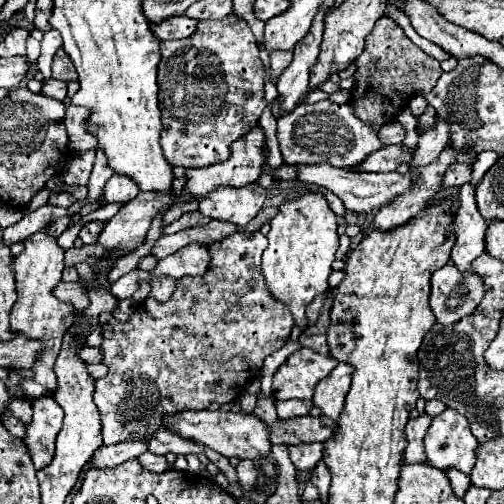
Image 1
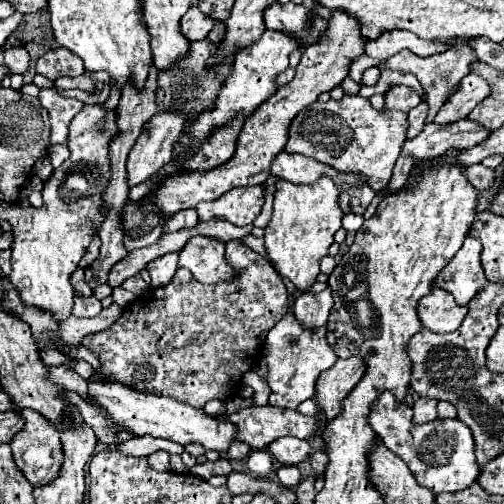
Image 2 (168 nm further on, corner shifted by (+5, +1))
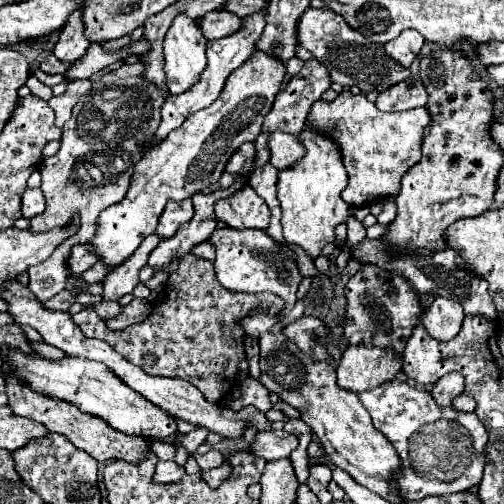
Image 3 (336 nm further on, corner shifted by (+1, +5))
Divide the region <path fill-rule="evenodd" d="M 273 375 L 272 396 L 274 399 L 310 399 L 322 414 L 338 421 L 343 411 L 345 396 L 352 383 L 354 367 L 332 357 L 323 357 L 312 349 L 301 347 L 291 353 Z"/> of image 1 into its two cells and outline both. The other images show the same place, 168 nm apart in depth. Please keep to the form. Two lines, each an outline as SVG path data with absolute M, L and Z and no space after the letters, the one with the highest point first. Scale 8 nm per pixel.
M305 347L297 349L273 375L273 398L312 400L319 381L327 377L337 364L338 361L333 356L323 357Z
M341 363L329 372L327 377L319 381L312 397L313 406L322 411L322 414L338 421L343 411L345 396L352 383L354 367L348 363Z

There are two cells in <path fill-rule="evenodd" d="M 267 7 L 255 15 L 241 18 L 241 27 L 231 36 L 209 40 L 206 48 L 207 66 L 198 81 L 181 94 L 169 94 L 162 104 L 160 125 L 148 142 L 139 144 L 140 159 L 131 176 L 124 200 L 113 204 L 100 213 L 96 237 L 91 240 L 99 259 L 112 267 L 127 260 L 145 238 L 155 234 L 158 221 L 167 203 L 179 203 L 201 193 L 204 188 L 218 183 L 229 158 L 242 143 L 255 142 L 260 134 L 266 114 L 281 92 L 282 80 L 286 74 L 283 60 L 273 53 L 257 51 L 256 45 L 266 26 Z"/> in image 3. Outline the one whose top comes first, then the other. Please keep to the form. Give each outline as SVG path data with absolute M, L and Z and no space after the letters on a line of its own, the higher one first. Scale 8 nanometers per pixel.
M262 7L261 11L255 12L255 15L245 16L241 18L241 27L237 32L231 34L231 36L225 36L224 38L209 40L206 48L207 66L201 75L198 77L198 81L194 85L190 86L188 90L181 94L169 94L162 104L160 125L156 129L156 132L148 142L139 144L138 150L140 155L144 157L148 153L150 148L162 142L165 136L176 128L193 114L193 112L199 112L203 108L210 106L214 103L214 100L218 99L220 92L225 87L226 79L232 71L237 71L238 67L241 67L242 63L249 60L250 56L254 55L257 51L256 45L258 40L263 34L263 29L266 26L267 7Z
M254 52L254 55L242 63L237 71L231 72L229 79L226 79L225 87L214 103L199 112L193 112L181 126L165 136L162 142L150 148L134 167L124 200L100 213L96 237L91 240L96 253L99 254L99 259L112 267L122 264L140 247L145 238L155 234L167 203L179 203L184 199L191 199L192 195L197 195L204 188L218 183L218 179L221 179L221 174L225 171L225 165L229 163L229 158L234 155L238 147L241 147L242 143L256 141L266 114L272 108L278 93L281 92L280 87L285 74L285 62L278 59L278 56L273 53Z

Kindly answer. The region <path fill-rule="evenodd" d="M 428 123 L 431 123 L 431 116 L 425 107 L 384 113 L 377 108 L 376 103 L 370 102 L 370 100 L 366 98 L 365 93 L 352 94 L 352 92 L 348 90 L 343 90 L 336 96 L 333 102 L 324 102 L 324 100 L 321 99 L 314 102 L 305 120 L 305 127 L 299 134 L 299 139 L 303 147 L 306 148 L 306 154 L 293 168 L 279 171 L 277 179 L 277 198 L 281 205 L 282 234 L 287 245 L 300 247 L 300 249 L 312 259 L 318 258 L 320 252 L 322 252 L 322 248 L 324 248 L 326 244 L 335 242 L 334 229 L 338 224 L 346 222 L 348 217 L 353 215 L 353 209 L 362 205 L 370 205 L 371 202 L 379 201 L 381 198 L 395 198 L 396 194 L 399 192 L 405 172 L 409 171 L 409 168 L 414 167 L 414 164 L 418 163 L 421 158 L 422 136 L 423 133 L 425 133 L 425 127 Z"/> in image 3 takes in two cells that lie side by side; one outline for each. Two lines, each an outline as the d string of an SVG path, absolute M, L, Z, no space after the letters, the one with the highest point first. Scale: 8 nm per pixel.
M343 90L333 102L317 100L312 104L305 127L327 136L339 146L348 184L342 200L352 209L381 198L396 197L402 178L421 158L422 136L431 116L425 107L399 112L381 112L365 93L352 94Z
M304 127L299 139L306 154L293 168L279 171L277 198L281 205L281 226L287 245L300 247L308 257L320 256L322 248L335 242L334 229L353 215L353 209L344 202L341 193L348 184L339 146L327 136Z

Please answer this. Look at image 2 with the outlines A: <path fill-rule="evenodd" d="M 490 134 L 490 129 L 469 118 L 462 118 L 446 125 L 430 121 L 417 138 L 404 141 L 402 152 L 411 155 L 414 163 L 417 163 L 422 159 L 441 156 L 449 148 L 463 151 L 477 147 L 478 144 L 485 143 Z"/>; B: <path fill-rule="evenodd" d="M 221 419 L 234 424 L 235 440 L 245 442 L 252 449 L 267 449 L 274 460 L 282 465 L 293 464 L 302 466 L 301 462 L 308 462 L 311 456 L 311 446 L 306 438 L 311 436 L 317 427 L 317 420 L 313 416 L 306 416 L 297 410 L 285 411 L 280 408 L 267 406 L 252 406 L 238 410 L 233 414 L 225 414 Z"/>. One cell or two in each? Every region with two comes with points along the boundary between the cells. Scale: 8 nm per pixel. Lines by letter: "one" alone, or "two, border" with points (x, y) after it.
A: one
B: two, border (305, 439), (293, 436), (278, 437), (267, 448)

